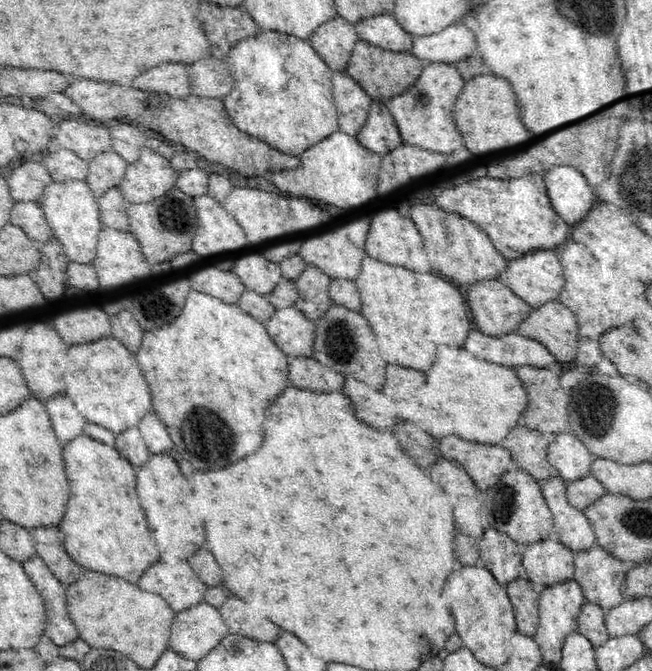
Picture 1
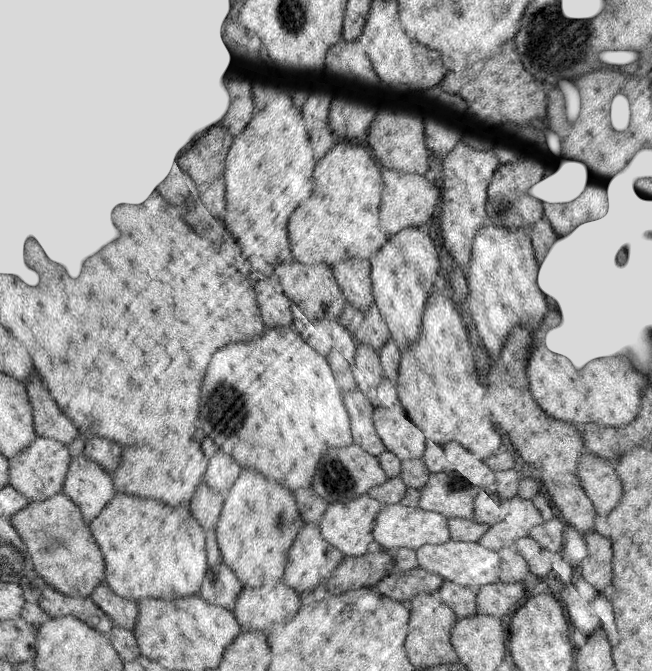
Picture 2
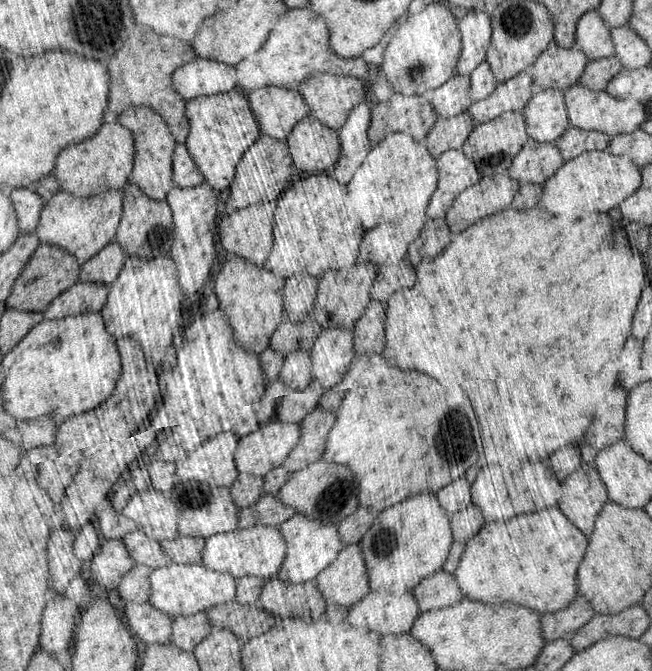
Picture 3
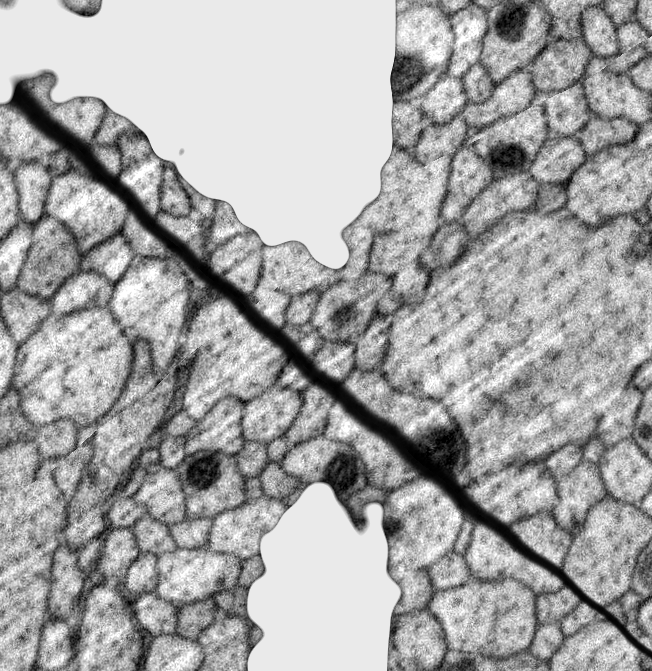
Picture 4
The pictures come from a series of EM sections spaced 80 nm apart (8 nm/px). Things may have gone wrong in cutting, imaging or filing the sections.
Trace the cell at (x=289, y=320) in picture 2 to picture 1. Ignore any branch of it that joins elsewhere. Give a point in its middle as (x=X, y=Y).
(x=305, y=372)

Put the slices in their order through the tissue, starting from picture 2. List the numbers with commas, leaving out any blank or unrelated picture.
2, 3, 4, 1

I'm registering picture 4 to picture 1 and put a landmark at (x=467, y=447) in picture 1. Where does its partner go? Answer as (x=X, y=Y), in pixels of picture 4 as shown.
(x=450, y=192)

